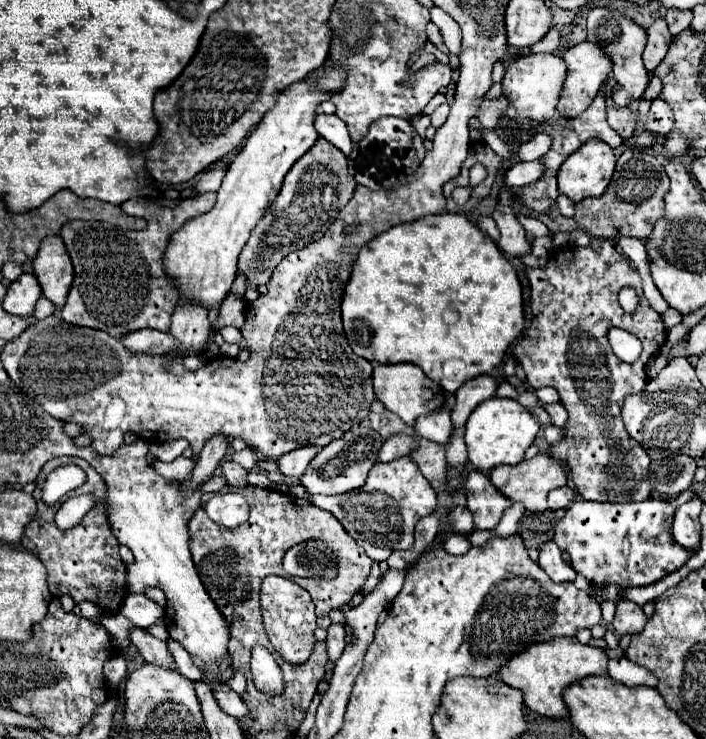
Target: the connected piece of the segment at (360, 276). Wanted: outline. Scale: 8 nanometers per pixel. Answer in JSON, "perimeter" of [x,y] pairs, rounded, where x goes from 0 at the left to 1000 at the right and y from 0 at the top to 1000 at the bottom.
{"perimeter":[[[650,288],[605,291],[605,294],[593,294],[593,296],[582,299],[582,302],[565,302],[559,307],[554,307],[551,313],[534,318],[528,326],[523,326],[511,337],[511,342],[508,342],[503,359],[500,359],[500,369],[497,369],[494,386],[489,388],[483,426],[486,426],[489,453],[494,459],[494,464],[497,464],[497,472],[503,475],[503,480],[508,480],[508,483],[514,483],[520,488],[542,491],[542,494],[548,494],[548,491],[585,491],[585,494],[593,494],[608,513],[613,513],[616,518],[622,518],[630,529],[644,532],[659,516],[664,516],[664,513],[670,513],[676,507],[687,507],[698,497],[704,497],[710,491],[718,470],[744,445],[741,396],[738,394],[741,391],[738,391],[738,380],[732,375],[729,361],[715,350],[715,345],[695,326],[695,321],[687,318],[687,315],[681,315],[659,291],[650,291]]]}

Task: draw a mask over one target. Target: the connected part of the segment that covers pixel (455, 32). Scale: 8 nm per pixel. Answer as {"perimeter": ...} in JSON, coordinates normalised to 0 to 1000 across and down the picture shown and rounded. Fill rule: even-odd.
{"perimeter":[[[613,7],[608,12],[608,18],[610,18],[610,31],[616,31],[622,37],[627,58],[636,66],[636,72],[650,77],[650,72],[653,72],[653,42],[650,42],[650,34],[644,28],[639,28],[636,23],[630,23],[630,15],[625,9],[619,9],[619,7]]]}

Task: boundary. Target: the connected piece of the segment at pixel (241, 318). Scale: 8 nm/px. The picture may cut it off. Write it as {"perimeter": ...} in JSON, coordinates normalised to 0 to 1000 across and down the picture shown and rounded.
{"perimeter":[[[324,396],[313,410],[313,421],[305,440],[330,440],[341,445],[347,437],[347,421],[350,421],[350,407],[336,396]]]}

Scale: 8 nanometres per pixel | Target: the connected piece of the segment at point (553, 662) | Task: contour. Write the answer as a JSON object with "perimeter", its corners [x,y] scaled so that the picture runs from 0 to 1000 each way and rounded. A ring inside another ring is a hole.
{"perimeter":[[[786,862],[775,870],[758,870],[741,884],[729,886],[721,900],[712,900],[707,913],[718,927],[738,930],[744,954],[772,970],[795,973],[806,970],[803,951],[797,949],[797,935],[812,927],[814,922],[823,922],[837,913],[863,913],[860,908],[860,884],[851,876],[837,876],[837,873],[823,873],[817,862]]]}

